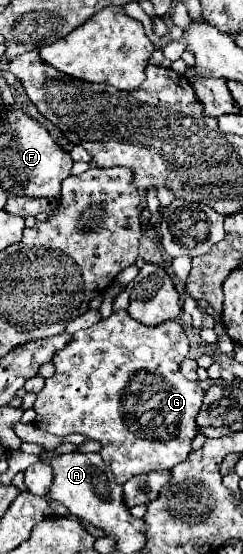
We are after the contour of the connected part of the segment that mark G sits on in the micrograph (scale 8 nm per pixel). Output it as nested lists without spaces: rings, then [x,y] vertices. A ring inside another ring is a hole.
[[[121,309],[121,311],[113,311],[109,317],[101,319],[99,323],[91,325],[89,329],[77,331],[77,333],[73,335],[71,343],[69,343],[63,351],[55,353],[53,365],[55,365],[57,371],[55,371],[55,375],[53,375],[51,379],[45,379],[43,391],[37,393],[37,401],[35,401],[35,407],[33,407],[35,413],[37,413],[35,425],[37,425],[39,429],[43,429],[43,431],[49,431],[49,433],[57,435],[57,437],[67,437],[67,435],[71,435],[71,433],[81,433],[81,435],[85,435],[87,439],[99,441],[99,443],[103,445],[103,451],[101,451],[101,453],[103,453],[103,461],[111,467],[115,481],[121,483],[121,485],[123,485],[125,481],[129,481],[131,477],[135,477],[135,475],[145,475],[145,473],[151,473],[151,471],[169,471],[169,469],[173,469],[177,463],[185,461],[185,459],[189,457],[189,453],[191,453],[191,441],[193,441],[193,437],[197,435],[195,415],[199,413],[199,407],[201,407],[203,395],[205,395],[199,383],[187,381],[187,379],[181,375],[181,371],[179,371],[179,365],[181,365],[181,361],[187,357],[187,351],[189,351],[189,341],[187,341],[185,327],[179,325],[175,319],[167,319],[167,321],[161,321],[159,325],[149,327],[149,325],[143,325],[143,323],[135,321],[133,317],[129,317],[129,313],[123,311],[123,309]],[[45,403],[49,403],[51,409],[47,409]]]

